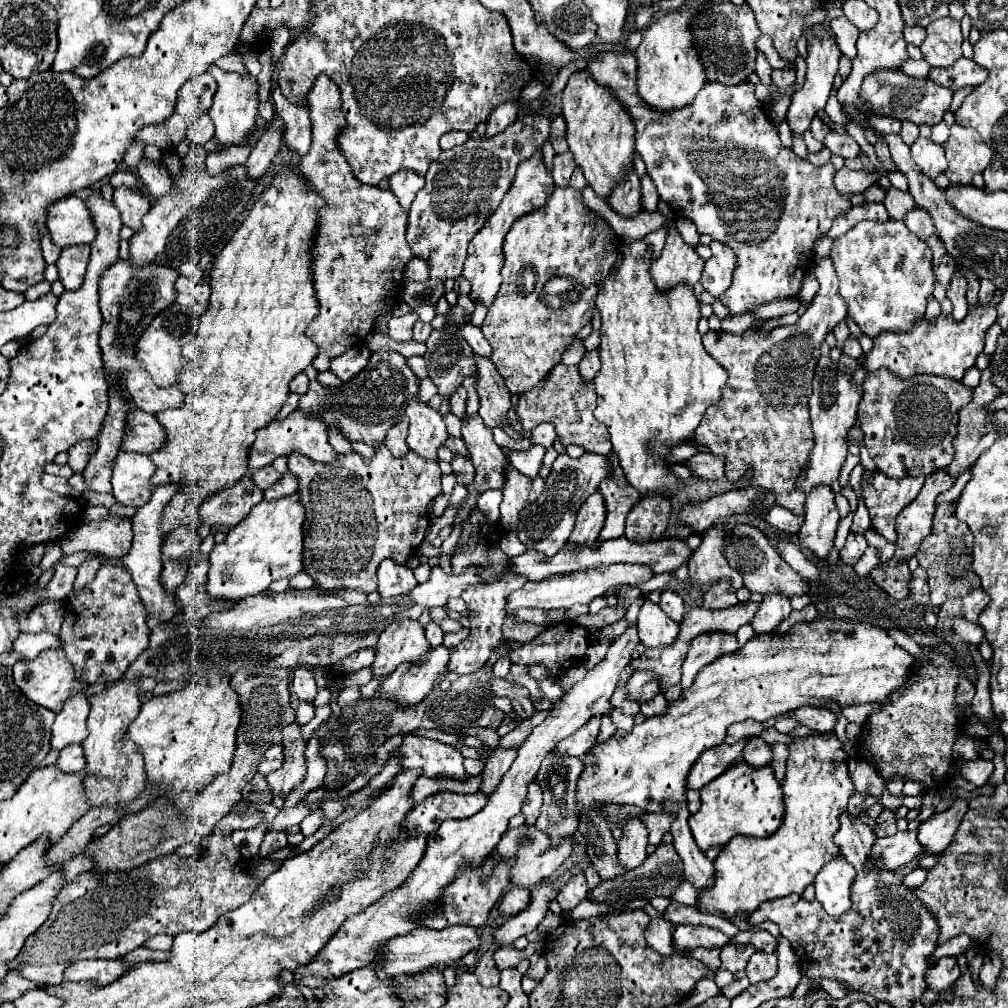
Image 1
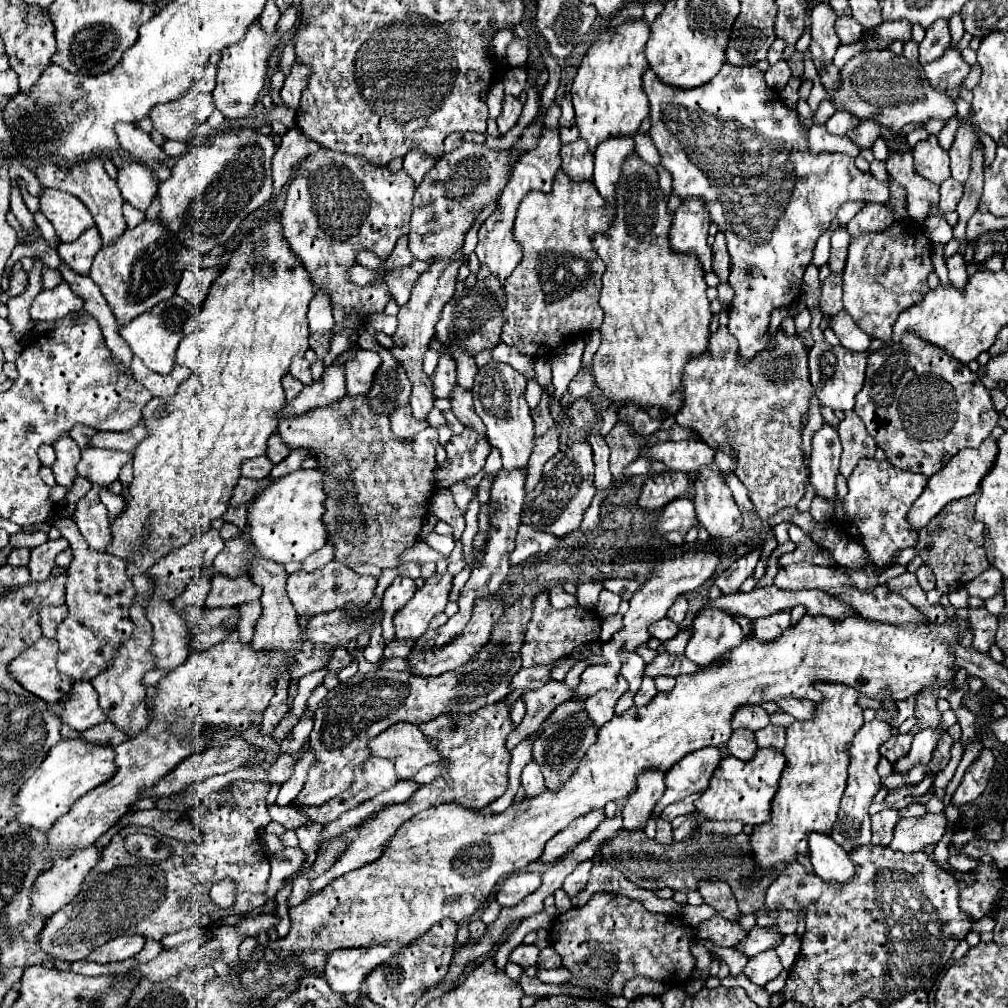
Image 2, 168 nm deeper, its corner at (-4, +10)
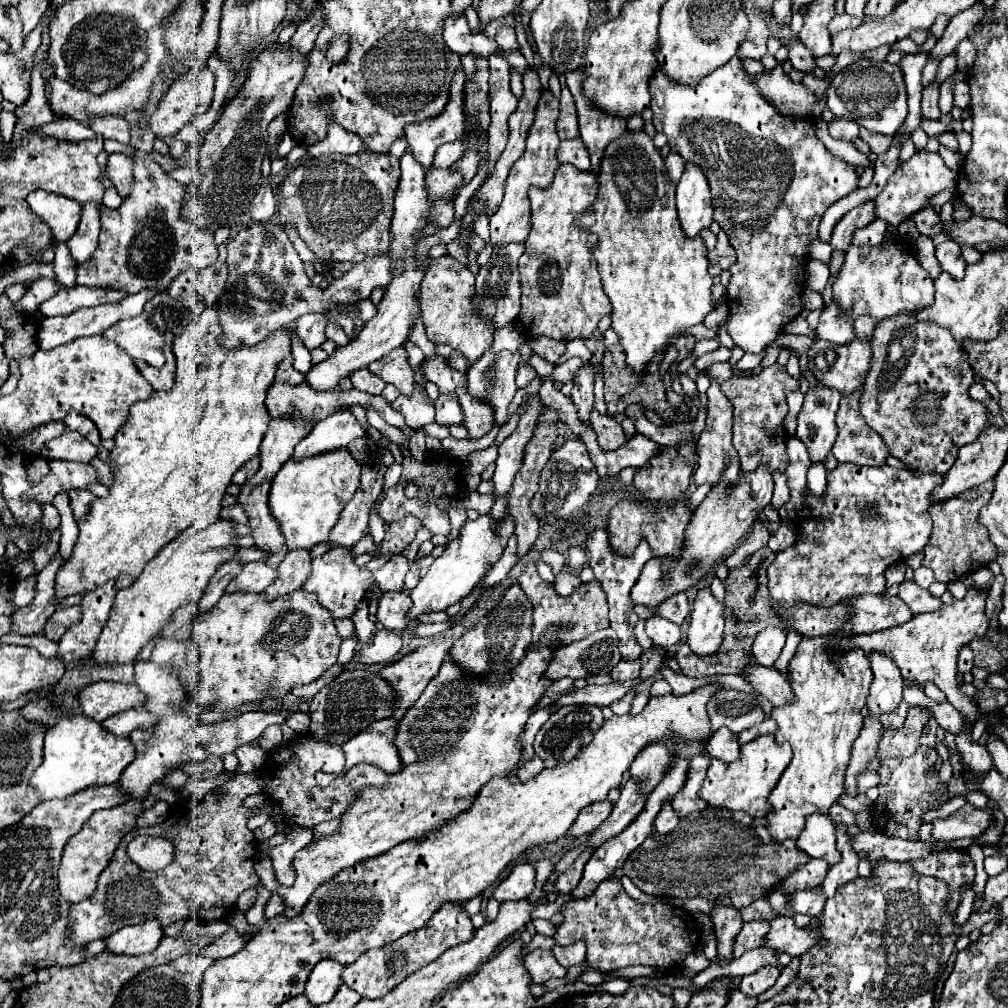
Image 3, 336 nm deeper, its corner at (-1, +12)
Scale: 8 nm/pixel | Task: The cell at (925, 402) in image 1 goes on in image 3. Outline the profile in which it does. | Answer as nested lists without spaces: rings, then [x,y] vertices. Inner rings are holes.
[[[900,315],[900,319],[888,319],[876,327],[870,339],[872,363],[860,395],[860,413],[890,449],[890,455],[898,457],[908,469],[918,473],[944,473],[952,467],[956,451],[962,445],[976,441],[988,425],[988,407],[968,395],[974,383],[974,371],[968,365],[968,355],[960,343],[948,335],[948,329],[936,327],[936,323],[918,321],[916,315]]]

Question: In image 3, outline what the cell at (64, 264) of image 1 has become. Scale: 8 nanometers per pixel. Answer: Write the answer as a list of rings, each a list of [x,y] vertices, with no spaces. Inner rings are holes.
[[[86,203],[82,207],[82,219],[80,219],[76,233],[66,241],[66,245],[78,265],[86,263],[98,245],[98,233],[100,233],[98,215],[100,213],[96,211],[96,207],[92,207],[92,203]]]

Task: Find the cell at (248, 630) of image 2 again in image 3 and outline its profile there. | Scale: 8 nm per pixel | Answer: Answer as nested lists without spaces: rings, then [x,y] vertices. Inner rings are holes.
[[[290,551],[280,565],[277,579],[264,591],[266,600],[272,601],[300,589],[310,571],[310,561],[312,557],[308,551]]]

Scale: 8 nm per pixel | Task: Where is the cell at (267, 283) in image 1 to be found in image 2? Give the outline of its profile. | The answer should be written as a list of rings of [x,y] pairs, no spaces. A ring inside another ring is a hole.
[[[271,217],[261,223],[261,229],[253,233],[255,245],[245,243],[235,253],[229,265],[211,285],[211,291],[201,305],[201,311],[191,316],[185,325],[185,339],[177,349],[177,363],[189,369],[189,377],[179,385],[177,393],[167,401],[151,399],[143,407],[143,423],[149,435],[133,451],[133,481],[127,489],[125,513],[111,521],[111,545],[105,553],[117,555],[127,561],[127,575],[147,573],[161,557],[171,549],[185,545],[195,533],[209,531],[211,521],[219,519],[227,507],[237,479],[241,477],[241,461],[265,455],[267,439],[277,431],[275,413],[285,405],[285,393],[281,379],[289,373],[293,357],[305,355],[309,349],[309,323],[307,309],[313,299],[311,275],[293,255],[281,229],[281,219]],[[263,239],[263,241],[259,241]],[[261,257],[273,263],[271,277],[259,277],[249,259]],[[147,535],[147,541],[139,545],[139,537]]]

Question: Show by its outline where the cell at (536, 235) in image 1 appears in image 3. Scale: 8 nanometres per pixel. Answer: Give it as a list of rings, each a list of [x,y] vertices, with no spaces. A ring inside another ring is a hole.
[[[568,165],[558,167],[550,187],[530,187],[528,191],[532,227],[526,239],[526,251],[518,261],[522,287],[522,309],[518,319],[524,329],[534,335],[566,341],[576,337],[584,339],[592,335],[598,321],[612,309],[602,291],[594,253],[590,251],[596,235],[574,225],[576,217],[582,217],[592,207],[596,195],[596,175],[592,175],[592,171],[576,171],[576,167]]]

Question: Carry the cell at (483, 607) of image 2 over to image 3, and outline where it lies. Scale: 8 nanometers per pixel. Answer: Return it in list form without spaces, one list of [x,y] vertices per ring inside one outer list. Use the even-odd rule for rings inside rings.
[[[438,635],[432,639],[432,643],[410,651],[400,661],[392,661],[378,671],[382,679],[388,679],[388,683],[400,691],[400,707],[394,711],[396,719],[402,719],[406,709],[416,703],[424,687],[436,677],[444,657],[452,649],[452,643],[452,637]]]

